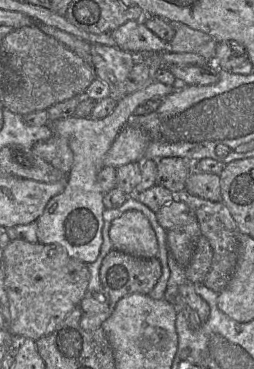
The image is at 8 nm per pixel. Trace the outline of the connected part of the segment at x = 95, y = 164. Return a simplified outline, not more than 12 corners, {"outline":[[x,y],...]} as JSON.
{"outline":[[154,79],[103,119],[49,123],[73,165],[36,221],[38,243],[85,264],[103,242],[104,157],[135,110],[173,88]]}

